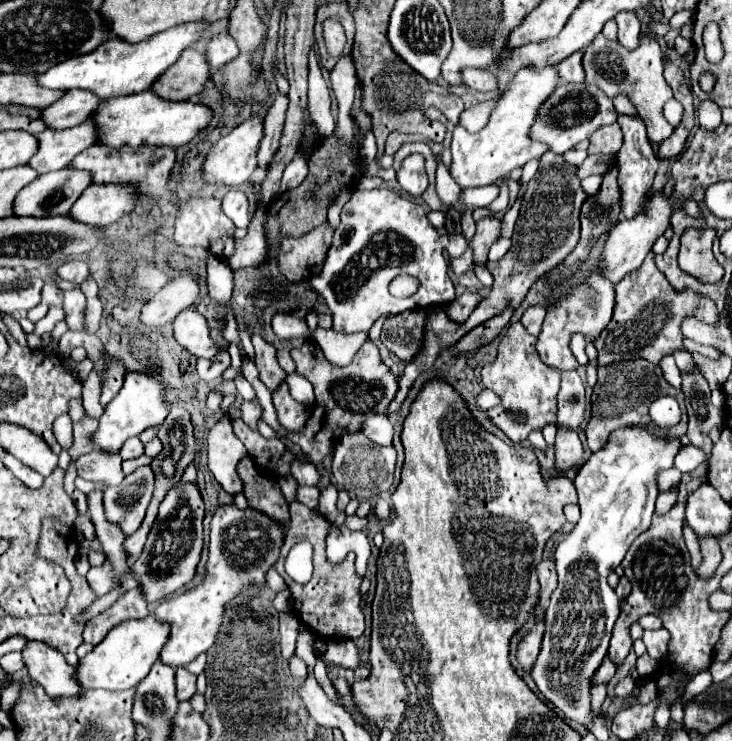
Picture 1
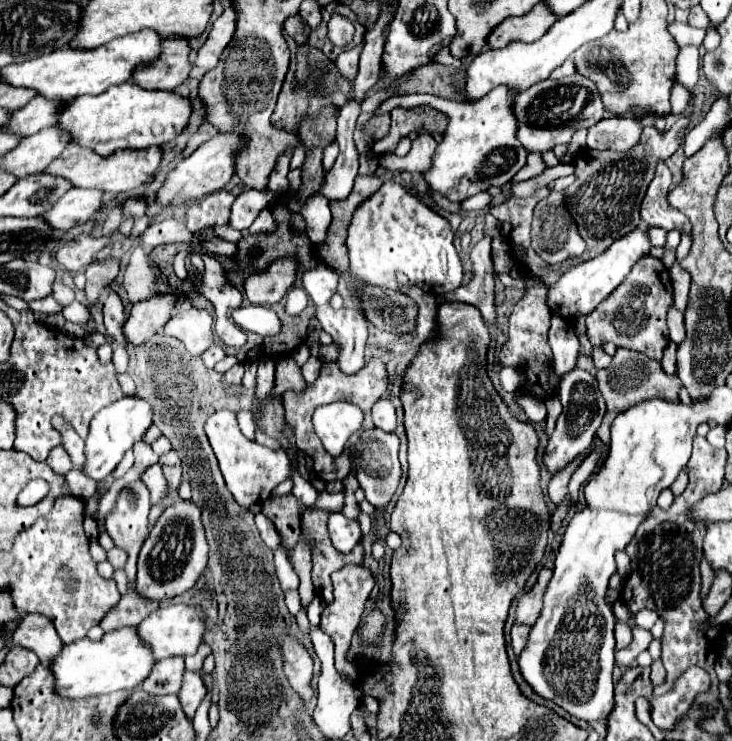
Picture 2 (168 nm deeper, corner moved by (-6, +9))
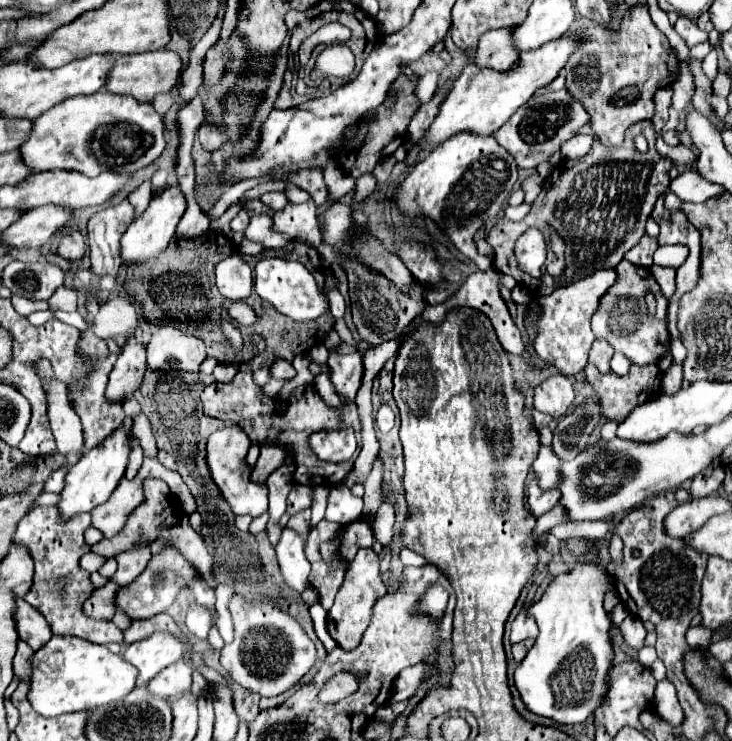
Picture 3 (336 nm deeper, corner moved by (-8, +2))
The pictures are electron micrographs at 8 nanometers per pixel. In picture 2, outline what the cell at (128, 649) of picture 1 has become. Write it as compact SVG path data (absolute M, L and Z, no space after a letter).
M124 626L122 630L106 632L102 640L90 642L82 638L62 648L60 656L50 666L50 672L56 676L56 690L66 698L84 698L96 694L108 694L116 690L134 690L144 682L154 666L154 656L150 654L150 646L142 646L142 638L138 638L136 626Z

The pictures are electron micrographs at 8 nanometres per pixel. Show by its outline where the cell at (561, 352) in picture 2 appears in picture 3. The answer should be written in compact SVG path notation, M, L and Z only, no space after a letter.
M564 375L548 377L536 387L534 407L538 411L550 413L554 419L562 419L564 415L568 415L572 403L574 403L574 389L570 379Z

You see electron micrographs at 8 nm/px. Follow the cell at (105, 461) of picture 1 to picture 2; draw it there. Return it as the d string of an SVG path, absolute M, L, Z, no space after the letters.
M54 416L54 428L56 430L60 430L60 434L62 434L62 438L64 438L64 448L66 448L66 452L70 454L70 458L72 458L72 464L76 466L76 468L82 468L82 462L86 462L86 452L84 452L84 440L72 430L72 426L66 422L66 420L62 420L60 416Z

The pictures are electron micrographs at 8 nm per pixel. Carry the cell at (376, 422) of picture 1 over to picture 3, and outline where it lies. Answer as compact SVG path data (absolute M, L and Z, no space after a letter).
M382 405L376 413L376 425L382 433L388 433L392 427L394 427L394 413L388 405Z

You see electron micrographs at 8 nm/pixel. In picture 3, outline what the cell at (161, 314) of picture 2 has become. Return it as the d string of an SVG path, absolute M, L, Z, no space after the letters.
M134 337L122 347L120 357L110 373L108 379L108 401L124 401L126 397L134 395L142 383L146 371L146 351L144 343L138 343Z

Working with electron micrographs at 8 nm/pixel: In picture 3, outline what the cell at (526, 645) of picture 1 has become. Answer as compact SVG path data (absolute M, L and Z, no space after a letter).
M526 639L526 641L520 641L520 643L512 645L512 653L514 653L516 663L520 663L520 661L526 657L526 653L528 653L528 649L530 649L532 645L534 645L534 639Z

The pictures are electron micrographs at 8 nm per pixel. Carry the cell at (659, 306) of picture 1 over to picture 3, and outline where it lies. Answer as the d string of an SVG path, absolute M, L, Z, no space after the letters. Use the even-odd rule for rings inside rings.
M622 259L616 267L618 279L604 293L600 299L598 311L592 315L592 331L598 339L606 339L616 351L624 353L632 363L636 365L646 365L646 363L656 363L656 359L666 353L666 347L670 347L670 335L666 331L666 305L668 301L664 299L660 285L656 283L654 275L646 267L636 267L630 261ZM646 291L652 291L656 301L658 301L658 315L654 319L648 317L648 309L644 303Z

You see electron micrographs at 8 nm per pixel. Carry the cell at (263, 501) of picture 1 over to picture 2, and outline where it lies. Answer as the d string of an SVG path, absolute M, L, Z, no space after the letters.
M294 494L266 498L262 502L262 514L272 520L282 538L286 554L290 554L300 538L300 506Z

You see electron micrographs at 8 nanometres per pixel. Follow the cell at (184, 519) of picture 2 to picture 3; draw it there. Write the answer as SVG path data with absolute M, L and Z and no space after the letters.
M164 547L158 555L154 555L148 563L148 567L144 569L144 573L134 581L130 583L128 587L122 587L118 593L116 593L116 605L134 621L134 619L146 619L146 617L152 617L152 615L158 615L162 611L166 611L176 595L188 587L188 581L194 579L198 575L198 571L176 551L176 549L170 549L170 547Z

